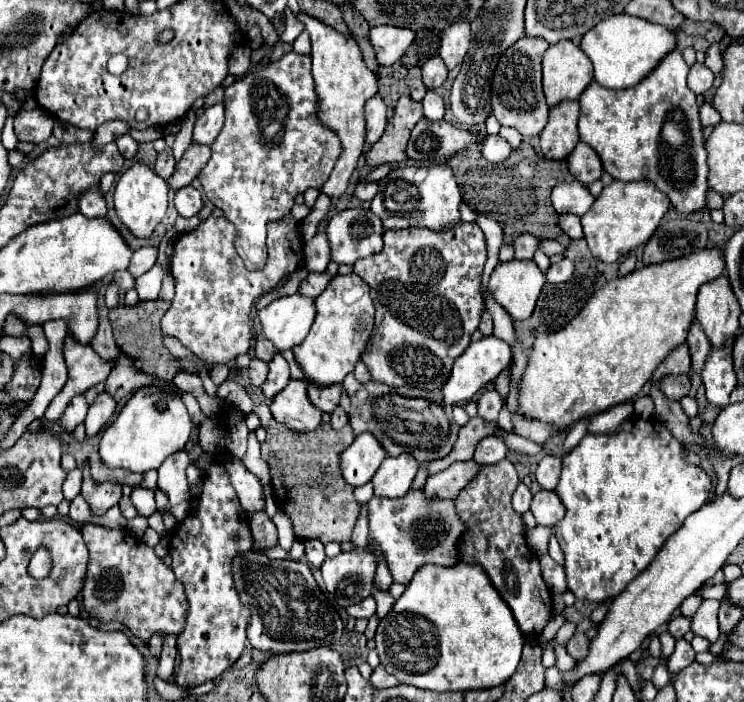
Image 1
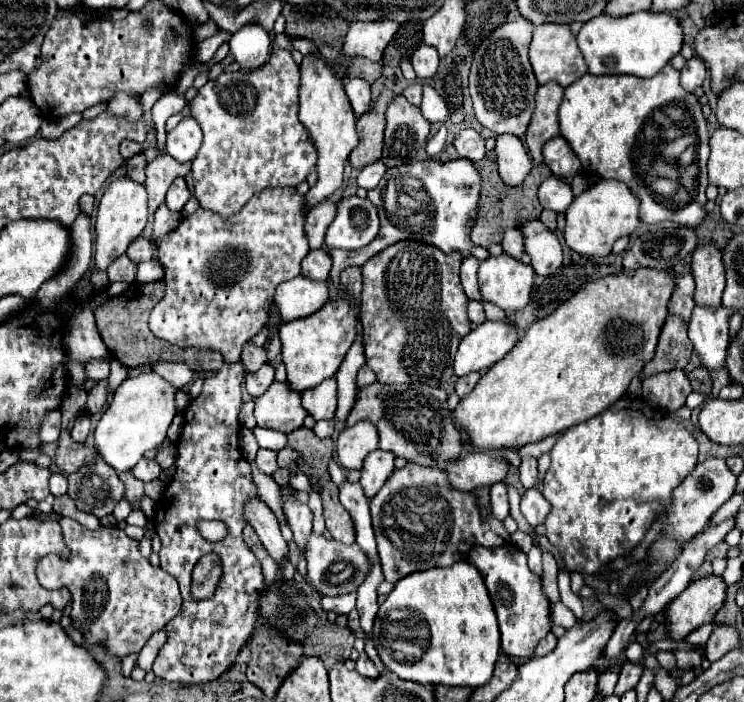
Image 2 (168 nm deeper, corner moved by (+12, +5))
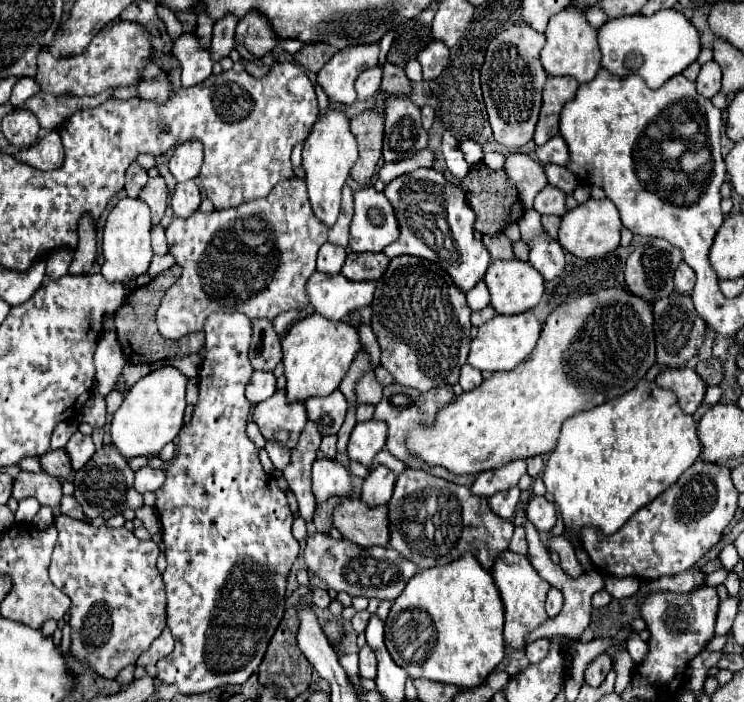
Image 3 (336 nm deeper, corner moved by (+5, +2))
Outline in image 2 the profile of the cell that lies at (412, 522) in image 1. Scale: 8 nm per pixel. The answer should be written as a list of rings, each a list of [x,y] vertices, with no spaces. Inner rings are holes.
[[[406,464],[404,468],[394,470],[386,484],[380,488],[380,492],[370,500],[372,524],[384,580],[394,584],[400,578],[418,570],[450,566],[464,560],[464,556],[468,560],[468,554],[478,544],[486,548],[504,546],[510,540],[504,524],[492,514],[488,514],[486,518],[480,516],[476,500],[478,498],[472,492],[460,492],[452,488],[444,470],[420,464]]]

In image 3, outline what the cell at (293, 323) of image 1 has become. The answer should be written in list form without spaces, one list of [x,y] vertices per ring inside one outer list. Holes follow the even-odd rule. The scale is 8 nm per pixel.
[[[315,271],[307,279],[307,299],[315,313],[329,321],[339,321],[349,311],[365,307],[373,301],[375,281],[349,281],[339,275],[323,275]]]

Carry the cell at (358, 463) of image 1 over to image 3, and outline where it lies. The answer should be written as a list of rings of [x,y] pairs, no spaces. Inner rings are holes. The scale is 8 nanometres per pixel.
[[[371,419],[365,423],[357,423],[347,445],[349,459],[359,461],[365,467],[371,467],[375,455],[385,447],[385,437],[387,425],[383,421]]]

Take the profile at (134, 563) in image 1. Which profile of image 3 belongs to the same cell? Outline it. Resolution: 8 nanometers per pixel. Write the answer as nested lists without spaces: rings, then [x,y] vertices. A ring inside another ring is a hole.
[[[59,515],[55,519],[55,527],[59,531],[59,545],[51,557],[49,577],[55,587],[71,597],[71,653],[79,659],[87,659],[101,677],[113,679],[121,669],[135,663],[137,657],[147,651],[153,639],[167,627],[167,593],[163,577],[155,567],[159,547],[153,541],[139,541],[133,531],[127,531],[125,527],[93,527],[67,515]]]

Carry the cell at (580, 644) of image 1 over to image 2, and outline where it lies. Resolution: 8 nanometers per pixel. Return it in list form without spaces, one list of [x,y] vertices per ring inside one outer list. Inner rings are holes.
[[[550,632],[548,636],[544,636],[544,638],[536,644],[536,648],[534,648],[534,656],[544,656],[544,654],[552,652],[554,646],[556,646],[556,636]]]

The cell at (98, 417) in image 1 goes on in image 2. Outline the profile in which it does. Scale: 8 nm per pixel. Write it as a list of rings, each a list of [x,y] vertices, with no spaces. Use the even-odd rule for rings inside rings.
[[[80,414],[74,422],[74,428],[72,428],[72,440],[74,442],[84,442],[88,438],[88,432],[90,432],[90,416],[88,414]]]

